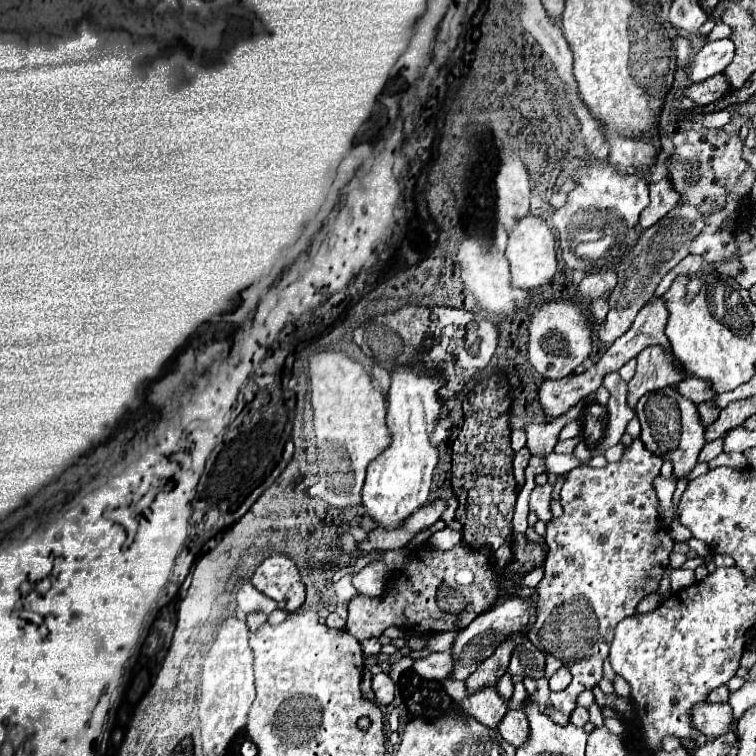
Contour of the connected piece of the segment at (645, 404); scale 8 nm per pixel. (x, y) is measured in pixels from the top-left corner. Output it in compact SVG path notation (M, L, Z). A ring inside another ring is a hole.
M665 386L661 390L647 392L635 410L639 422L641 422L641 438L645 446L653 454L661 454L665 460L671 460L675 466L675 476L685 478L697 464L697 456L701 448L705 446L705 428L701 424L697 404L689 398L681 396L675 386Z

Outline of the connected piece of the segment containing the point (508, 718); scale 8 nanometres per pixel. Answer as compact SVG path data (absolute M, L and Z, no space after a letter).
M507 710L507 714L501 718L497 730L509 744L519 748L519 746L523 746L523 740L527 740L527 734L529 734L527 716L521 714L521 710Z

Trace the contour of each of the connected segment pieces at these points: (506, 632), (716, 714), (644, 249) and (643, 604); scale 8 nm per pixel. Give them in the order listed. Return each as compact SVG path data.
M507 598L501 604L497 604L495 608L491 608L489 612L483 612L479 618L475 618L467 628L457 632L457 638L453 642L453 670L449 680L467 680L479 666L483 660L487 660L495 648L509 638L513 632L519 630L527 630L531 626L531 622L535 620L535 600L523 600L523 598Z
M703 702L691 710L691 724L707 738L717 738L733 730L731 708L727 704Z
M679 204L669 214L665 214L659 220L659 224L647 228L641 234L641 238L635 242L635 246L625 252L619 264L619 270L617 270L619 282L609 298L611 310L599 330L599 350L601 352L605 352L617 338L621 338L629 330L637 312L653 296L661 278L689 254L689 246L695 240L695 236L699 236L701 230L703 230L703 218L699 218L699 212L693 206Z
M653 594L653 596L649 596L649 598L643 598L639 604L637 604L637 612L651 612L651 610L655 610L659 604L661 604L661 596L659 594Z

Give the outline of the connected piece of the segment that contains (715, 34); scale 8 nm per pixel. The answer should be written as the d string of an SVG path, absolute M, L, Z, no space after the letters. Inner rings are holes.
M717 22L713 30L707 35L708 41L713 42L723 38L728 38L731 35L731 28L725 23Z

